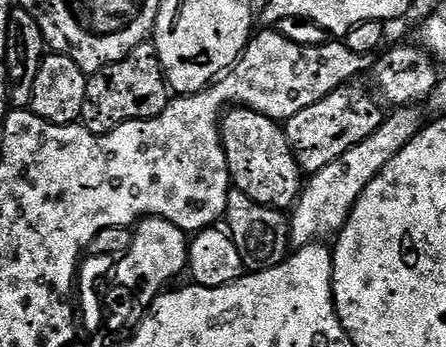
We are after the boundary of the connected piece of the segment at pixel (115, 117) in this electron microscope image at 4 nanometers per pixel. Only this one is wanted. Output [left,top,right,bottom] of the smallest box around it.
[82,51,170,136]

